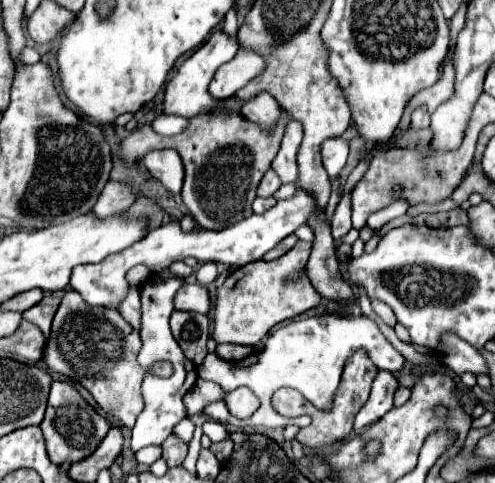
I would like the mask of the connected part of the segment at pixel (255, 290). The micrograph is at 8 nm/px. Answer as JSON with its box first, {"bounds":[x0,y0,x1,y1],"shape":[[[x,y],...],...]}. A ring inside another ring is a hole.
{"bounds":[212,240,322,346],"shape":[[[298,240],[290,252],[286,252],[274,262],[256,260],[252,264],[246,264],[244,268],[236,268],[234,272],[230,272],[226,282],[216,290],[212,338],[218,344],[230,342],[230,344],[256,346],[270,332],[272,326],[288,318],[294,318],[302,312],[308,312],[310,308],[316,308],[322,298],[312,288],[310,280],[304,280],[304,284],[284,284],[282,280],[284,276],[288,276],[288,272],[294,272],[296,268],[300,268],[300,264],[308,262],[310,246],[312,244]]]}

